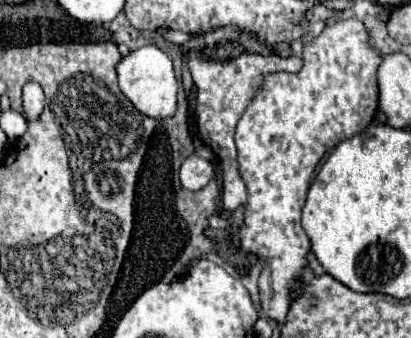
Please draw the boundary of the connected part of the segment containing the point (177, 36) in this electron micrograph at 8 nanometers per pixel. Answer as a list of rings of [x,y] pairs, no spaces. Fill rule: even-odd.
[[[159,27],[157,29],[161,35],[165,35],[169,41],[173,41],[173,43],[177,43],[177,45],[183,45],[183,43],[187,43],[189,39],[193,39],[195,35],[193,33],[183,33],[183,31],[171,31],[171,29],[165,29],[165,27]]]

